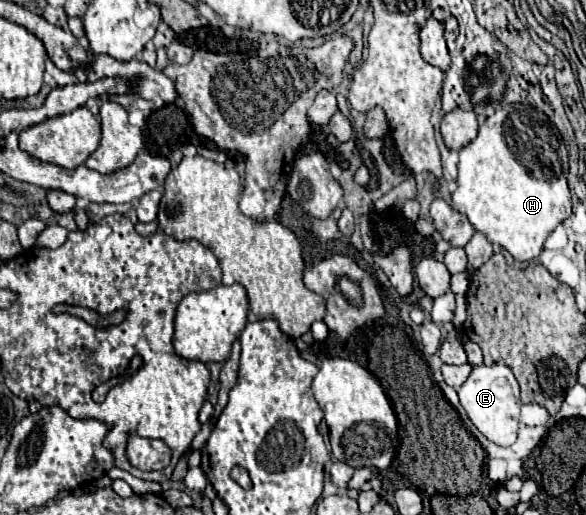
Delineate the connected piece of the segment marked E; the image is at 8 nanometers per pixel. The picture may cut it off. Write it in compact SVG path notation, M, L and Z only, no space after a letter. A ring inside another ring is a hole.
M498 361L494 365L474 365L470 377L462 383L458 389L458 397L462 407L466 409L470 421L476 425L476 429L490 439L492 443L500 447L508 447L518 437L518 417L520 417L520 387L512 373L512 369Z

